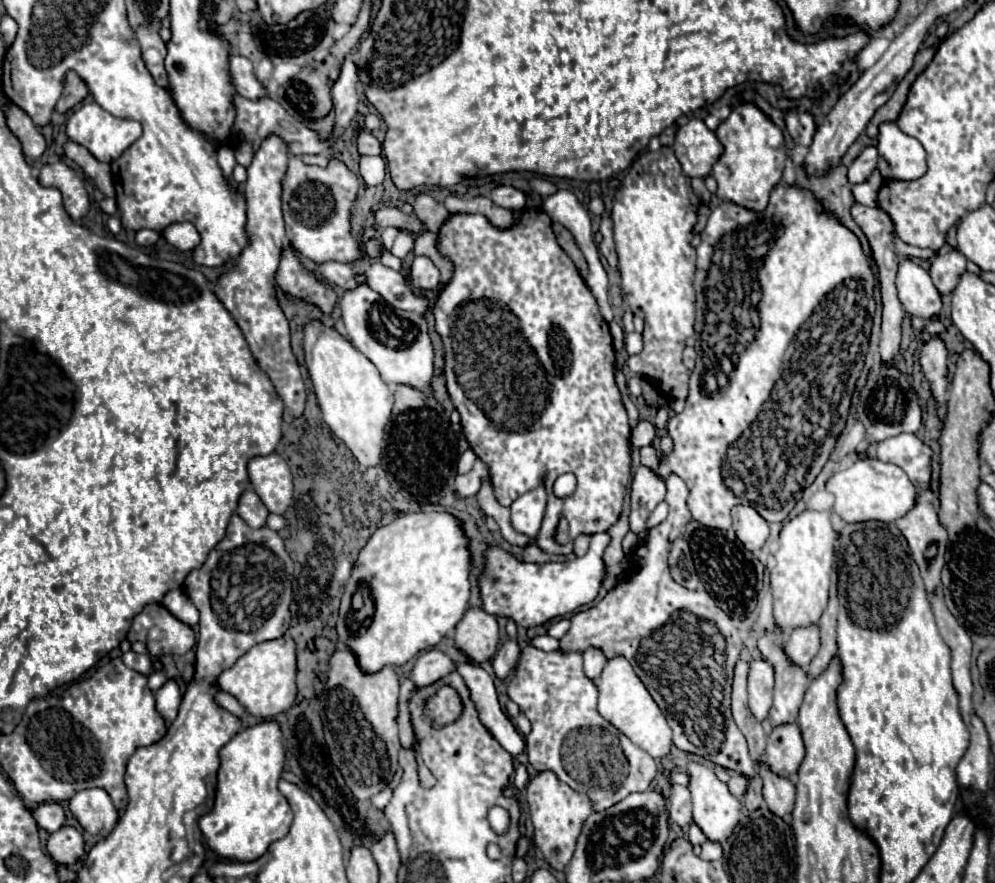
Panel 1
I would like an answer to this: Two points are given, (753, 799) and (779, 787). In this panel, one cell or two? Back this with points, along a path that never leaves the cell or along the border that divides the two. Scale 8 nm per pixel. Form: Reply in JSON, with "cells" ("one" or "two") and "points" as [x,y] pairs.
{"cells":"two","points":[[760,771],[761,778],[763,779],[762,795],[764,798],[764,806]]}

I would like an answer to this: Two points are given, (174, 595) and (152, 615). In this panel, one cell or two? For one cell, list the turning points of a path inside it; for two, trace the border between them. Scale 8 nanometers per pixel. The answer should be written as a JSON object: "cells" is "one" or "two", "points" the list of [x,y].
{"cells":"two","points":[[162,603],[175,618],[178,618],[183,624],[195,628]]}

